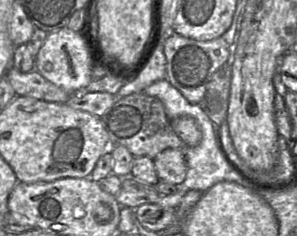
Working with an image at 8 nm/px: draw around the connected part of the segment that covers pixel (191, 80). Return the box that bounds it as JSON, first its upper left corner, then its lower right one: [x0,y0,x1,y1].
[163,33,231,104]

